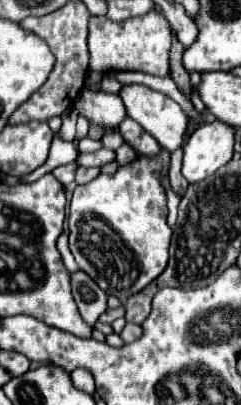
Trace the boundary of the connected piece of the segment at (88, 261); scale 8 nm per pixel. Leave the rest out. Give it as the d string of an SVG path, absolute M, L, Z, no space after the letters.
M161 150L157 158L137 158L131 166L119 168L115 176L99 174L93 182L77 186L69 206L69 248L75 256L75 262L85 270L101 290L111 296L117 296L125 302L129 296L141 292L149 282L153 282L167 266L171 228L167 226L167 202L165 190L161 190L161 178L167 174L169 152Z

